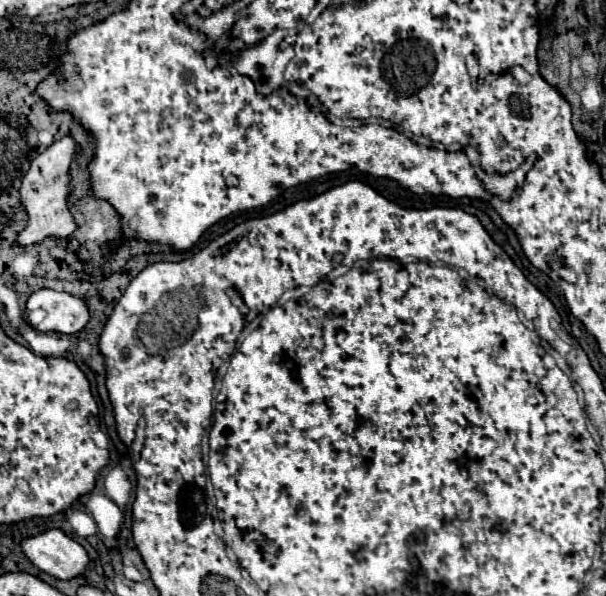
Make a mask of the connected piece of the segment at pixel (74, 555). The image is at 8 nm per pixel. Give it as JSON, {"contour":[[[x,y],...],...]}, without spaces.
{"contour":[[[46,530],[44,534],[26,538],[22,550],[36,568],[58,580],[80,576],[90,562],[84,546],[68,538],[62,530]]]}

